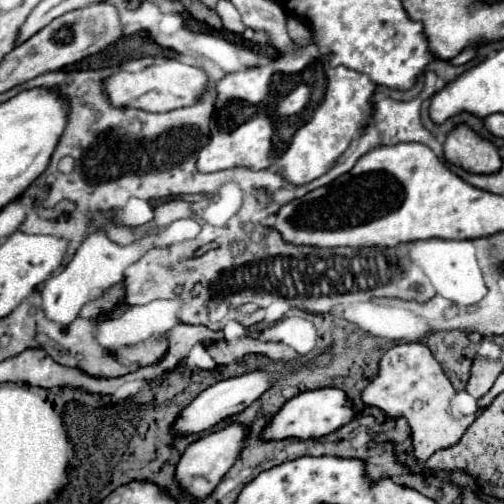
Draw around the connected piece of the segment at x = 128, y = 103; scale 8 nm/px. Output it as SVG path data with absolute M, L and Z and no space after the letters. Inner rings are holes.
M172 58L157 61L135 73L121 69L107 75L107 81L103 81L103 93L107 93L107 99L111 101L111 105L119 109L135 107L135 109L165 113L177 107L193 105L205 85L207 85L207 77L199 67L191 67Z

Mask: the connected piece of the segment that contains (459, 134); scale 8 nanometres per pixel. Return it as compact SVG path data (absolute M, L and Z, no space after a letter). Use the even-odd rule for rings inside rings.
M469 127L453 129L443 143L445 161L463 167L475 175L499 173L501 157L491 141L477 137Z

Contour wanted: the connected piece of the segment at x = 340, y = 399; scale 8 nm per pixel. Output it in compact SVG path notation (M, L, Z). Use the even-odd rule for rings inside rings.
M317 389L317 391L305 391L297 397L289 399L261 429L259 439L261 441L281 441L281 439L315 439L333 433L335 429L343 427L355 417L355 413L349 407L349 401L341 389Z

